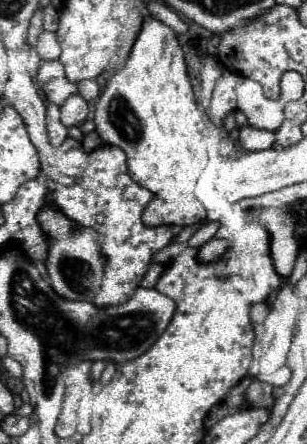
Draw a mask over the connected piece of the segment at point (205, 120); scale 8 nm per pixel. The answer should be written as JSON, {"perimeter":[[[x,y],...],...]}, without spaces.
{"perimeter":[[[150,18],[150,20],[146,20],[144,26],[142,26],[142,30],[140,30],[140,34],[138,34],[138,40],[136,40],[136,44],[134,44],[134,48],[132,48],[132,54],[130,54],[130,58],[128,58],[128,62],[126,62],[126,66],[124,66],[120,72],[116,72],[116,74],[112,76],[112,80],[108,82],[108,86],[104,88],[104,92],[102,92],[102,96],[98,98],[98,104],[96,104],[94,122],[96,122],[96,132],[100,134],[102,142],[104,142],[104,144],[110,144],[110,146],[120,146],[120,148],[126,152],[126,158],[128,158],[128,160],[126,160],[126,162],[128,162],[128,172],[130,172],[132,180],[138,182],[140,186],[144,186],[146,190],[150,190],[150,192],[154,194],[152,202],[148,202],[148,206],[144,208],[144,214],[142,214],[142,222],[144,222],[146,226],[178,226],[178,228],[184,228],[184,226],[194,226],[194,224],[206,222],[206,208],[202,206],[202,202],[200,202],[198,198],[194,198],[194,188],[196,188],[196,182],[198,182],[198,178],[200,178],[200,172],[208,166],[210,160],[216,160],[216,158],[238,158],[238,156],[246,154],[245,151],[238,153],[239,147],[229,135],[219,140],[220,133],[218,133],[218,127],[211,122],[207,113],[202,113],[198,110],[198,104],[196,104],[195,94],[197,90],[209,91],[209,88],[200,88],[200,86],[203,87],[203,85],[198,85],[199,88],[193,88],[196,84],[191,83],[192,80],[190,80],[188,74],[186,74],[186,64],[184,64],[182,48],[178,46],[178,40],[176,40],[174,30],[170,30],[170,28],[168,28],[166,24],[162,24],[160,20]]]}

